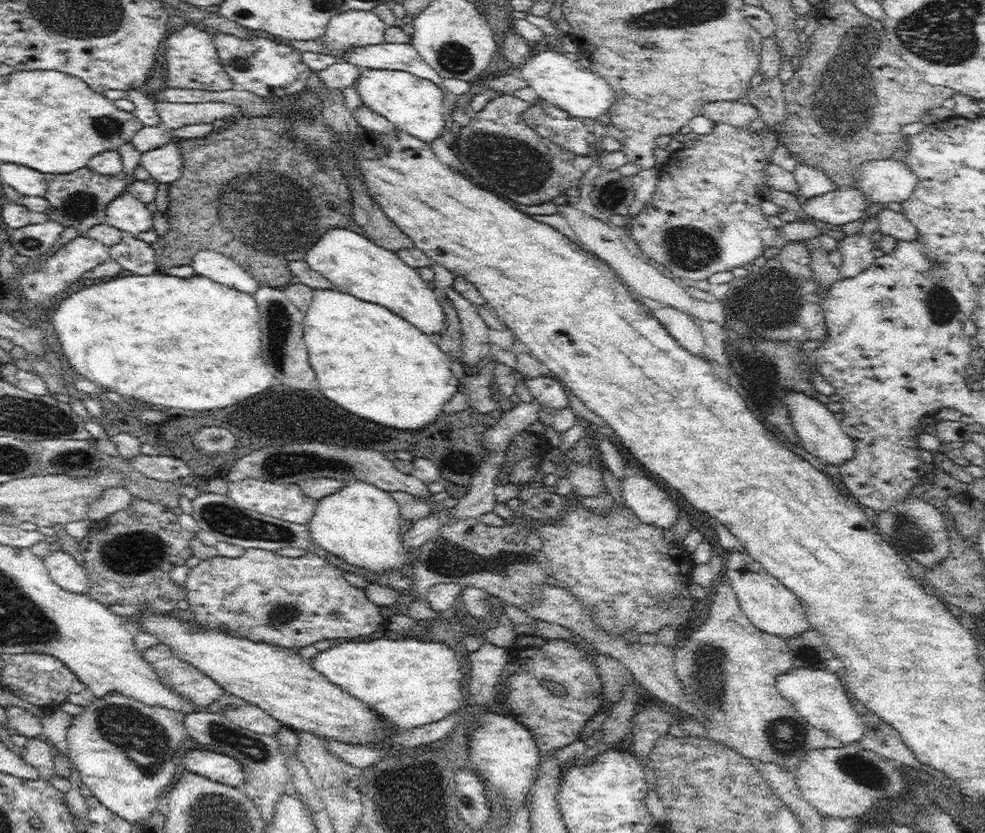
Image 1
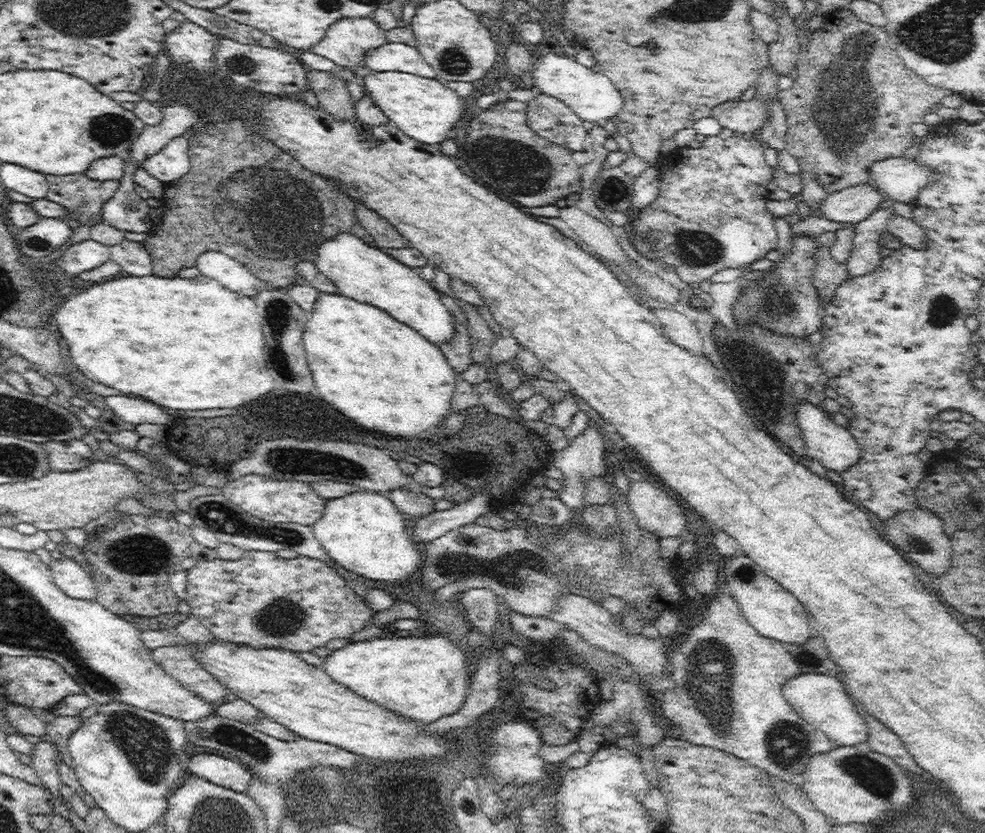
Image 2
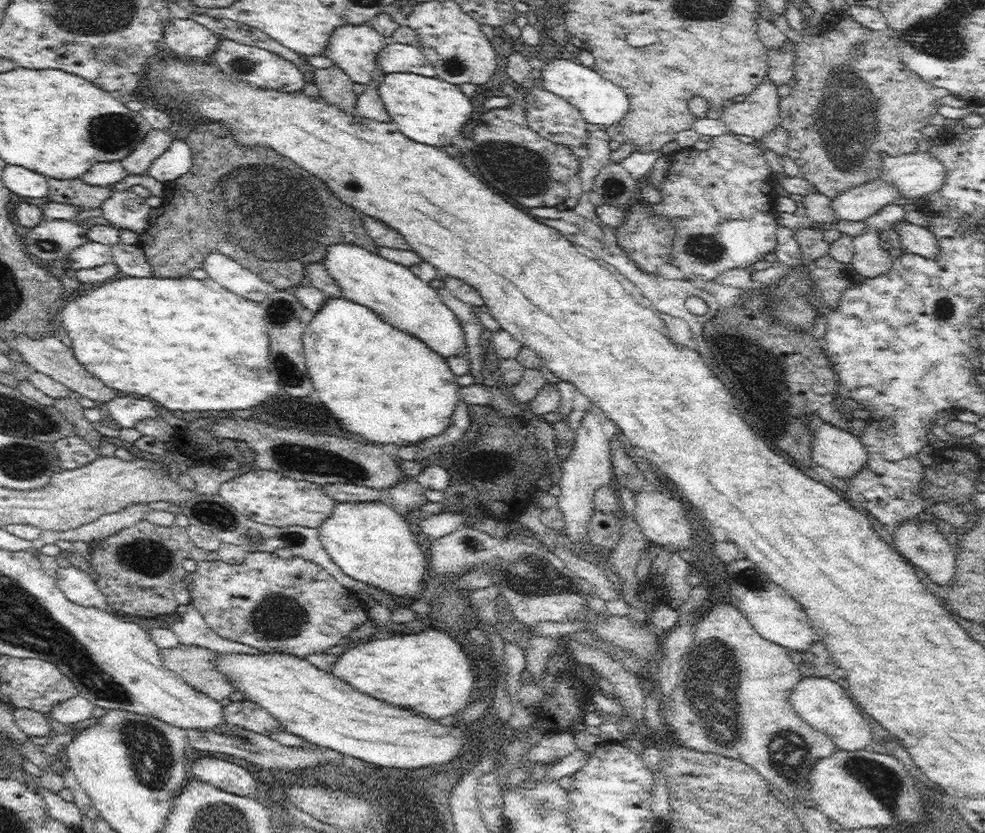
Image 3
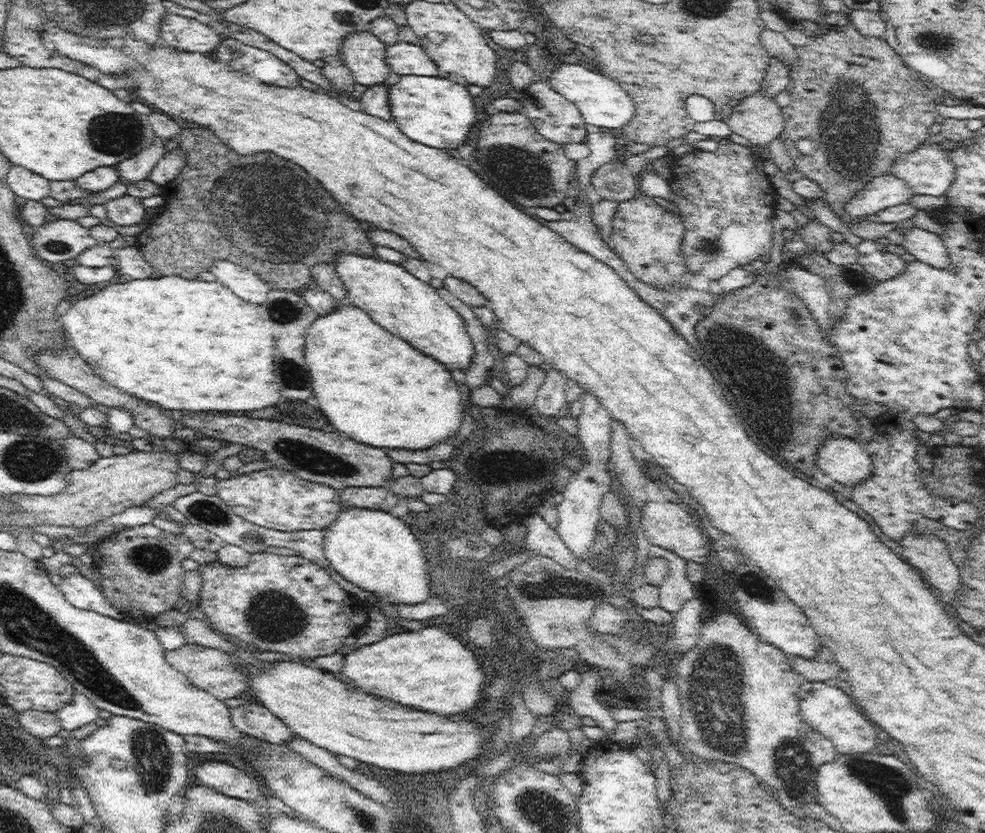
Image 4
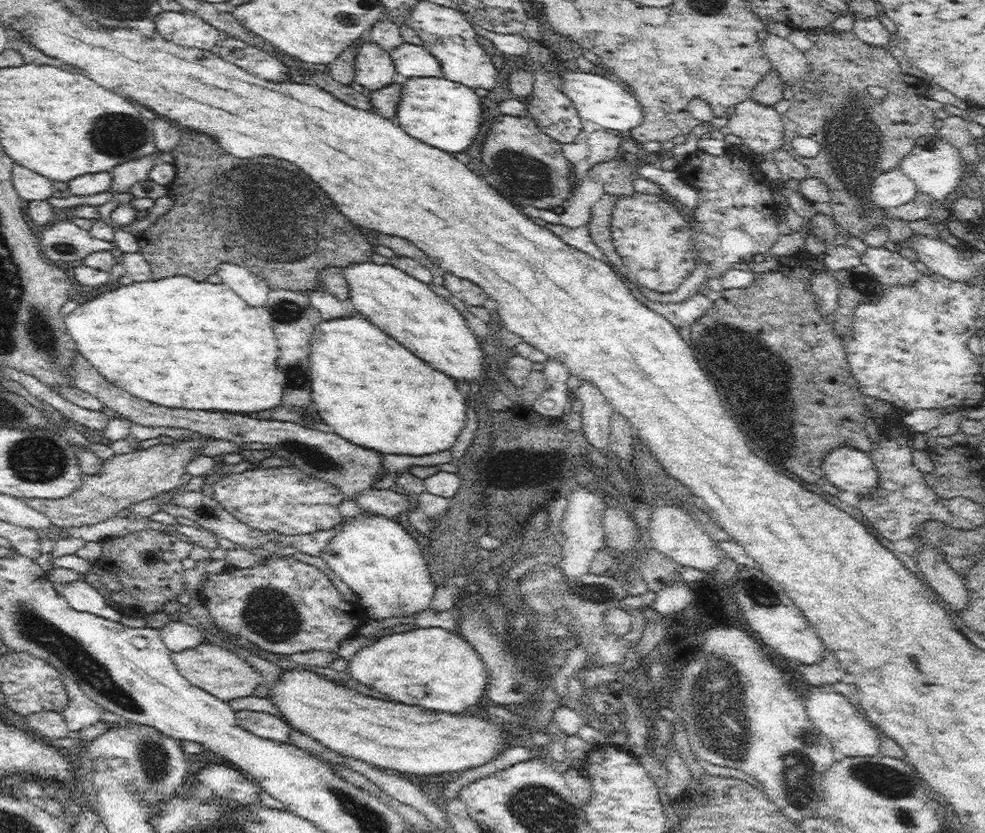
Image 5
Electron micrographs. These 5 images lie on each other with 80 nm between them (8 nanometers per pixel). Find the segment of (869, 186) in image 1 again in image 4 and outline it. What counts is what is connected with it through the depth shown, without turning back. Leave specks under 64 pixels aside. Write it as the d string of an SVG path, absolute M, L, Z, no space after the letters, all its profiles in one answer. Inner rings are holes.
M929 139L916 150L896 158L889 173L906 181L912 195L942 196L952 184L955 173L947 155L949 148Z

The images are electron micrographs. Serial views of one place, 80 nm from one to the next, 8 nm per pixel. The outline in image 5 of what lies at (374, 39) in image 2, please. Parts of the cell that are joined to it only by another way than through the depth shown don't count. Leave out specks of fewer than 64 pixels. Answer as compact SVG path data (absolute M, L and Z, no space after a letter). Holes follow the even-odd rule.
M374 41L364 42L355 56L355 86L367 93L392 82L395 73L391 53Z

